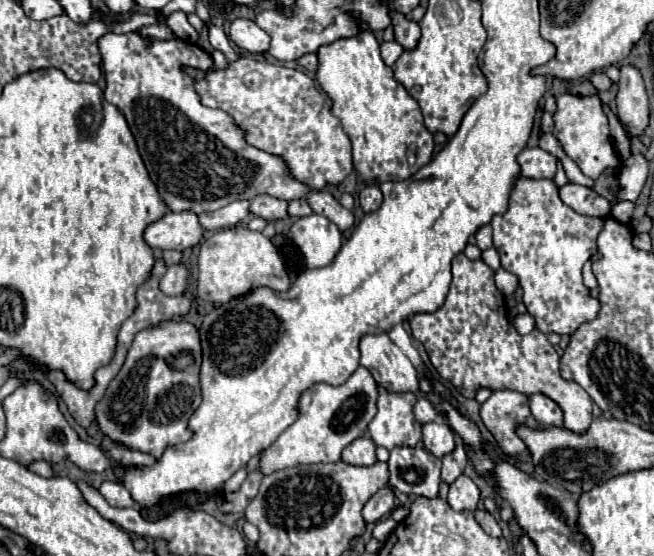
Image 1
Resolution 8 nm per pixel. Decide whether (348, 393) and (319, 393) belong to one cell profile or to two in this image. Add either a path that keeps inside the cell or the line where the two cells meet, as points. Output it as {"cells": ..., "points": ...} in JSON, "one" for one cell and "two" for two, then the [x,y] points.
{"cells":"one","points":[[334,396]]}

